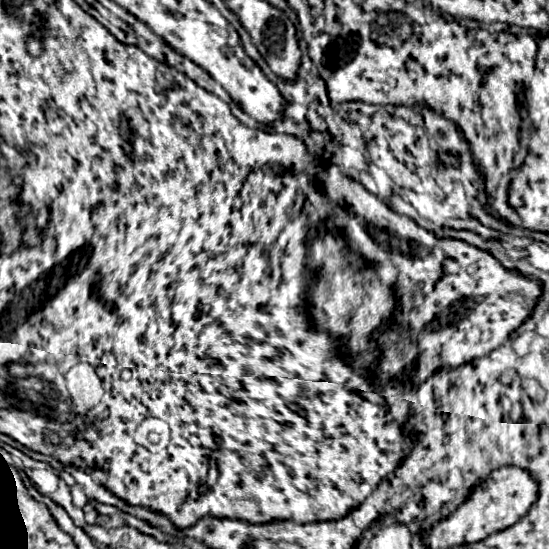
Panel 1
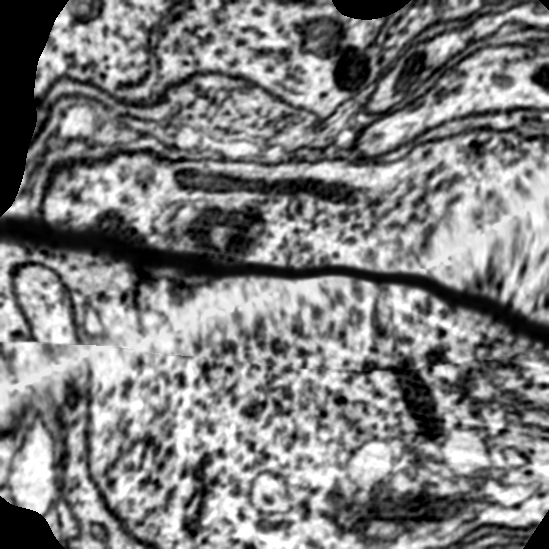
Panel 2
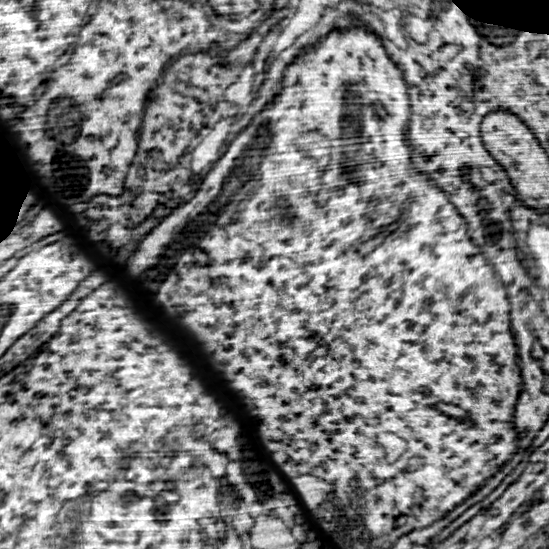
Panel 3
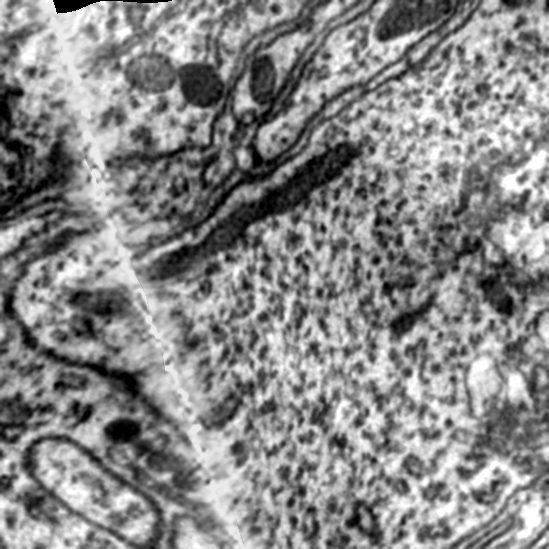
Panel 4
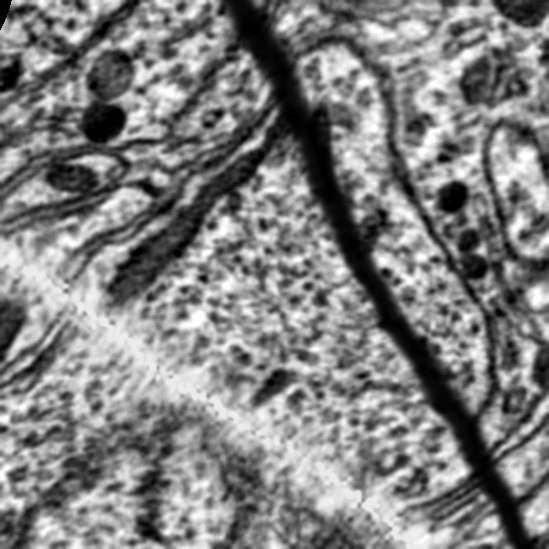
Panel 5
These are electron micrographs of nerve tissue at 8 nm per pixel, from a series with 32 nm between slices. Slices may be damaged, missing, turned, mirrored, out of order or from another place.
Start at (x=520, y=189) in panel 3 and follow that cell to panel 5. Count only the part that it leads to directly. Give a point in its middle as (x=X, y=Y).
(x=526, y=196)

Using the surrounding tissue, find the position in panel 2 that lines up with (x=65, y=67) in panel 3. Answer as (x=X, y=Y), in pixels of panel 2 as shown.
(x=288, y=8)

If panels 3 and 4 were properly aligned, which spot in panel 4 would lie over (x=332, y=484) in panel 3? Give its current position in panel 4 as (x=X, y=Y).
(x=473, y=409)

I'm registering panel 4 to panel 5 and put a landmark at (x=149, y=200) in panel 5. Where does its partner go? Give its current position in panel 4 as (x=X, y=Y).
(x=265, y=158)

